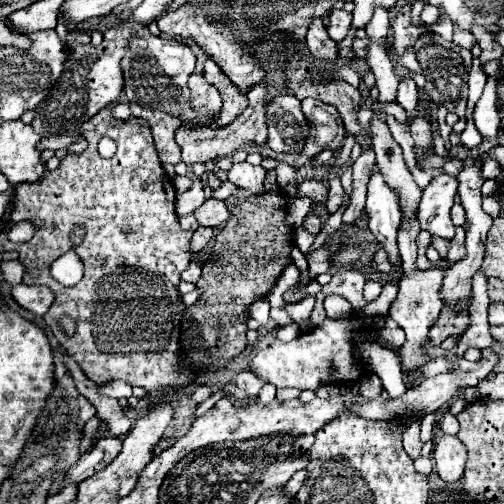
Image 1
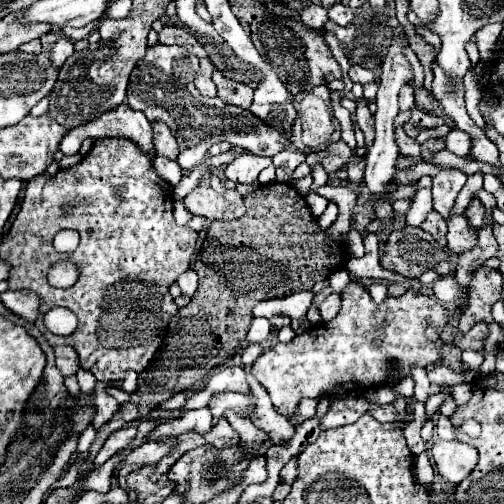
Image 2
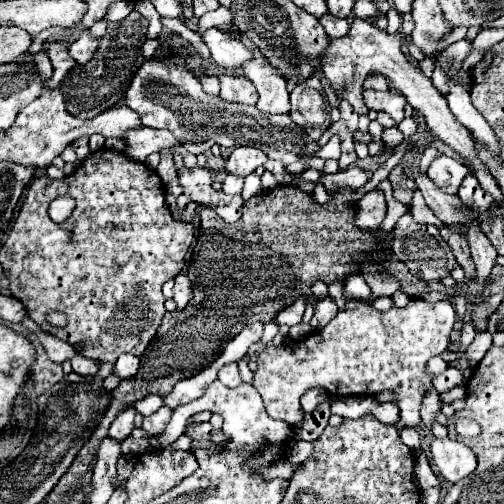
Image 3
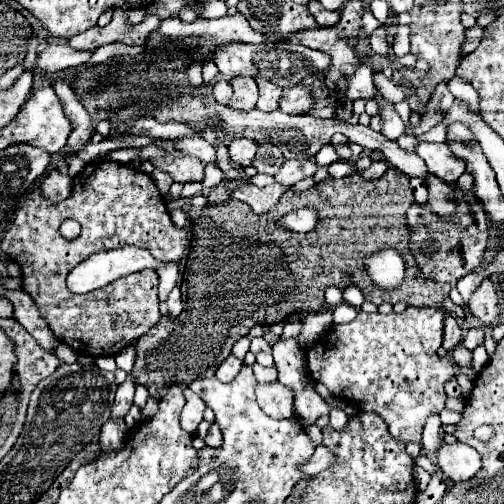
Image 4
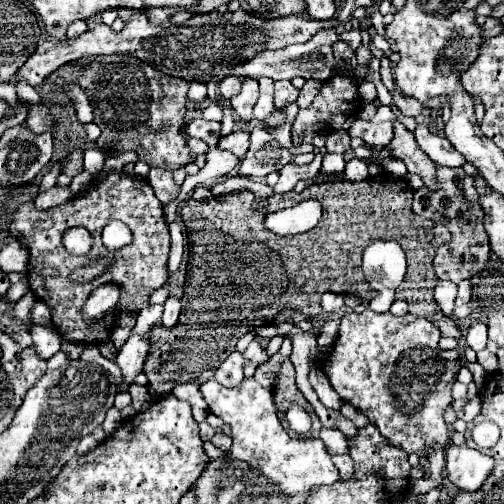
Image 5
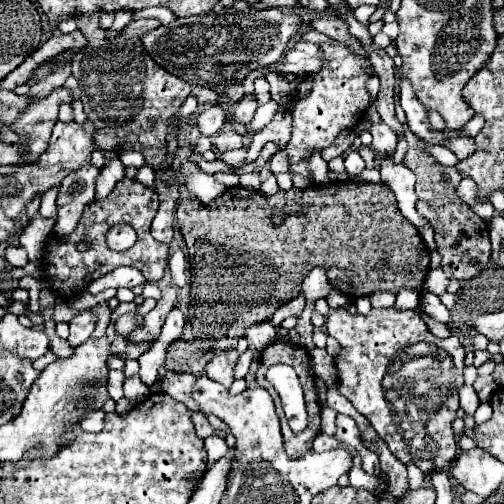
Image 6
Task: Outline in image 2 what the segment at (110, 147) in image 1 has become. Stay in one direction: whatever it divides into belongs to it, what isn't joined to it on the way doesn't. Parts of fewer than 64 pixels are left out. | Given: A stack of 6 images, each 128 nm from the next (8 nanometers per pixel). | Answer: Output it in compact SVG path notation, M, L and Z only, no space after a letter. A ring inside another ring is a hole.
M120 104L118 108L90 120L88 124L72 128L68 132L68 136L62 138L60 150L66 156L74 156L74 154L78 154L84 138L108 138L108 136L128 138L142 152L154 150L152 124L146 120L146 116L142 112L128 108L128 104Z

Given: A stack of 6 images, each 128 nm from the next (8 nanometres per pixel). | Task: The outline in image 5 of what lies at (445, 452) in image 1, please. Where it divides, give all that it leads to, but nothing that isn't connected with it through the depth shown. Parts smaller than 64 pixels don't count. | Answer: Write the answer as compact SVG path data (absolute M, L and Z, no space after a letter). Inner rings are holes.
M454 444L446 448L446 474L450 482L464 492L480 490L492 474L492 468L494 460L478 450Z

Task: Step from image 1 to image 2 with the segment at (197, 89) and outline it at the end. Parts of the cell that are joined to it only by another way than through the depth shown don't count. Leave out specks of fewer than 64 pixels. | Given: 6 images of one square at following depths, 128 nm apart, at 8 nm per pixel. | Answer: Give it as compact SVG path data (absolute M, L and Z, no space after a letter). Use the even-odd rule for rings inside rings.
M196 42L196 56L200 58L200 70L196 72L196 88L200 90L202 96L216 96L216 84L212 82L212 72L214 72L214 64L208 58L208 52Z

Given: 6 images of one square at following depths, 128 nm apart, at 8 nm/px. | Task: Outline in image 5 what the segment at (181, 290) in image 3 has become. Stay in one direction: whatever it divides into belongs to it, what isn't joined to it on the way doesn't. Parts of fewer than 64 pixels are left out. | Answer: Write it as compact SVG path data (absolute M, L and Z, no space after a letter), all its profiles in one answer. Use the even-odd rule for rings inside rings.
M170 296L170 298L164 302L164 314L162 314L162 324L164 324L164 328L172 328L172 326L178 324L180 310L182 310L180 300L176 300L176 298Z

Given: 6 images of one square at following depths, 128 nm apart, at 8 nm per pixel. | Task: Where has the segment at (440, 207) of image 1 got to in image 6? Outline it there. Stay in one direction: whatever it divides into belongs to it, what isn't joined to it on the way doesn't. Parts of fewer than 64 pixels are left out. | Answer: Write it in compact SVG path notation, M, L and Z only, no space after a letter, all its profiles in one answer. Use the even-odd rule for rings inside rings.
M404 78L400 82L400 106L406 112L410 130L416 136L420 136L428 144L440 144L442 134L436 132L436 130L430 130L430 126L428 126L428 110L426 110L424 104L420 104L420 100L416 100L412 82L408 78Z

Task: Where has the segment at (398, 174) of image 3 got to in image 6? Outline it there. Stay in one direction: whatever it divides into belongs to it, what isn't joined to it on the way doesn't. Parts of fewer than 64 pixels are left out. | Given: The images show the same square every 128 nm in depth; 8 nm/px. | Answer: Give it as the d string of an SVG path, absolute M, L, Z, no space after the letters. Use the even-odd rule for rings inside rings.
M332 182L326 186L312 186L302 192L280 192L280 204L274 196L262 196L260 192L246 190L240 186L228 188L212 204L198 204L198 200L182 200L176 208L176 220L184 242L188 246L190 274L192 274L192 294L190 294L190 312L182 338L168 348L166 364L160 370L160 378L166 370L192 372L200 376L210 358L222 350L236 348L236 340L242 336L242 330L256 322L266 322L272 314L288 300L300 294L304 276L314 266L326 266L330 284L342 294L370 296L378 290L398 292L402 286L422 288L422 276L428 274L430 254L424 246L422 236L416 226L408 222L392 196L392 190L386 184L372 182ZM282 214L284 222L280 226L272 224L272 216Z

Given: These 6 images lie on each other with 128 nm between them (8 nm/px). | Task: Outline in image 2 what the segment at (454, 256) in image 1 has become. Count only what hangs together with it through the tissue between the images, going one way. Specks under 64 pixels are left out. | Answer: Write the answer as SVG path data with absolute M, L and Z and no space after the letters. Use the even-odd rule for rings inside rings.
M466 210L462 214L450 212L450 218L446 220L447 248L457 255L472 250L478 244L478 234L476 230L468 224Z

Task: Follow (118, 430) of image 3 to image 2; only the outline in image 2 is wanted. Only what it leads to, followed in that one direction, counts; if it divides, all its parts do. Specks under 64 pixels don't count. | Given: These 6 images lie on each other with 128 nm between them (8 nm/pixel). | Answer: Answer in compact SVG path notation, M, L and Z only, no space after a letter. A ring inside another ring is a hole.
M126 426L122 428L120 432L114 432L112 436L108 436L108 440L104 442L102 450L96 454L94 458L94 464L104 464L112 454L116 454L120 448L126 448L132 440L136 438L136 428L134 426Z

